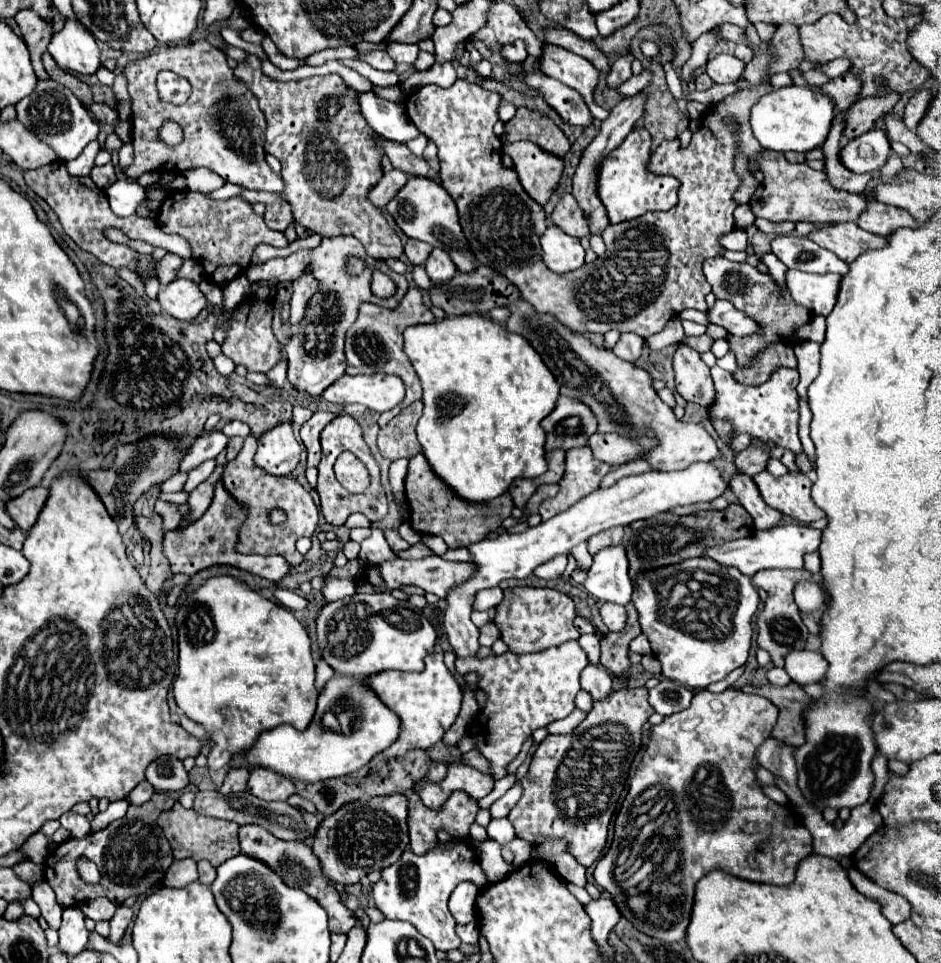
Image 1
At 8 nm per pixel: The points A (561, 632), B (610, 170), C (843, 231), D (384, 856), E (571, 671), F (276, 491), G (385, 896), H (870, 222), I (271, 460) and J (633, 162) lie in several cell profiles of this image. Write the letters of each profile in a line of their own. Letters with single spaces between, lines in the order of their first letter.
A
B J
C
D
E
F
G
H
I

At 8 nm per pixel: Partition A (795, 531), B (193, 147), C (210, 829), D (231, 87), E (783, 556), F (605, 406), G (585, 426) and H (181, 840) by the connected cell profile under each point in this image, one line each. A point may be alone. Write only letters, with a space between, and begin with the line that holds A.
A E
B D
C H
F
G

